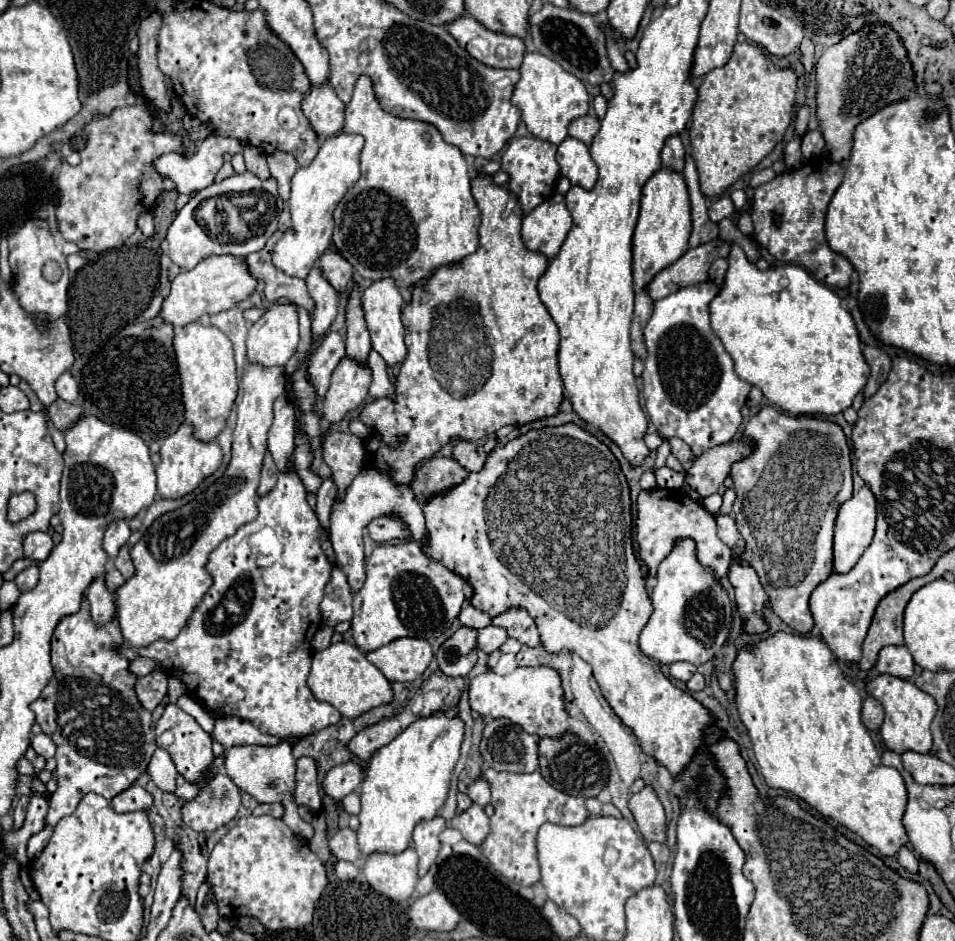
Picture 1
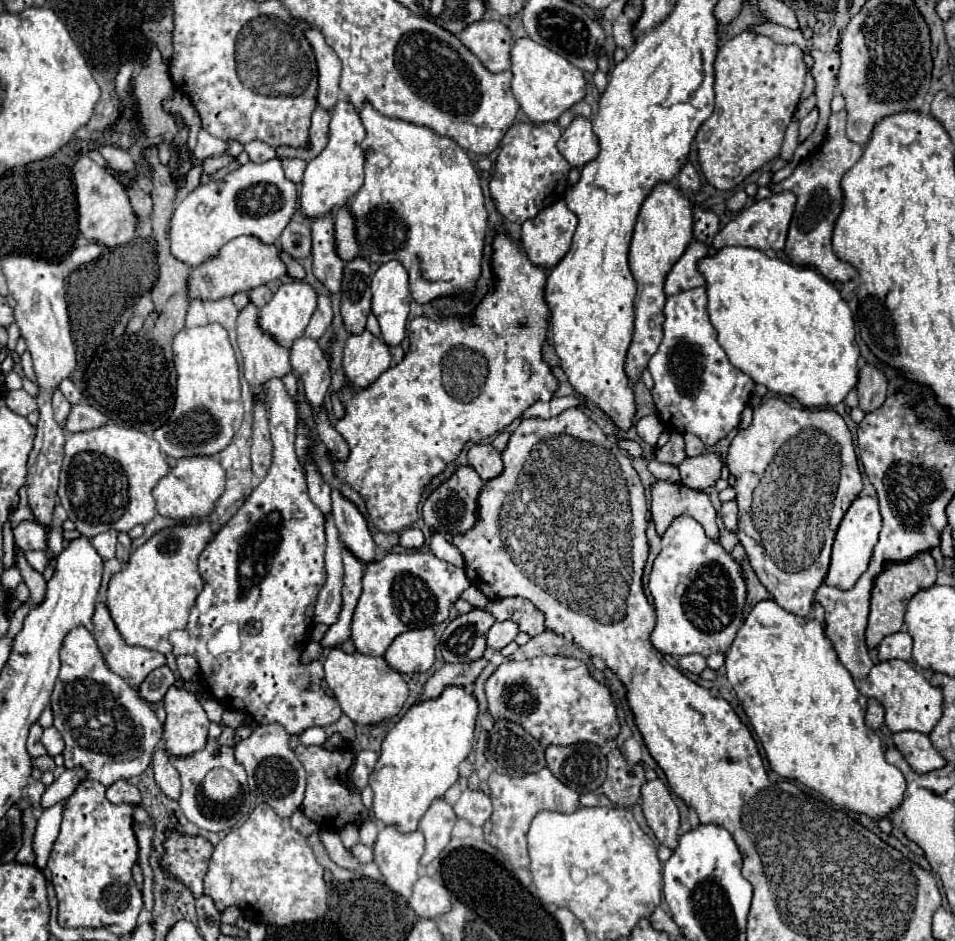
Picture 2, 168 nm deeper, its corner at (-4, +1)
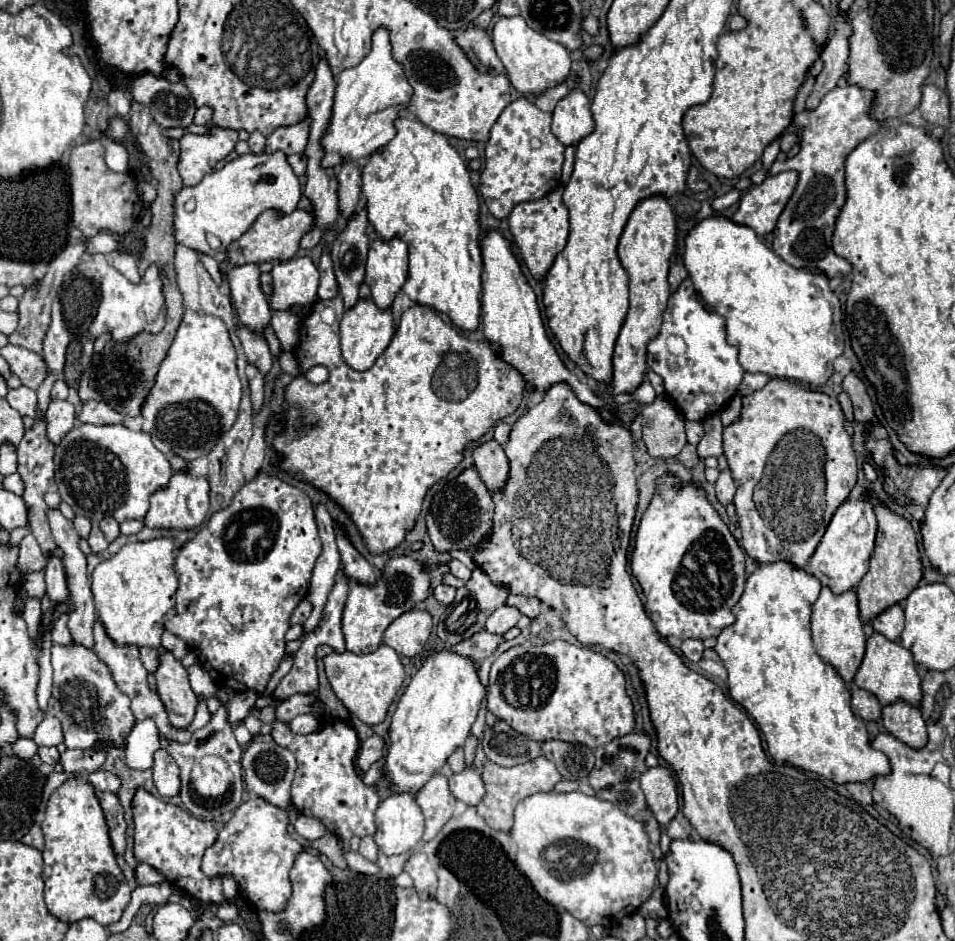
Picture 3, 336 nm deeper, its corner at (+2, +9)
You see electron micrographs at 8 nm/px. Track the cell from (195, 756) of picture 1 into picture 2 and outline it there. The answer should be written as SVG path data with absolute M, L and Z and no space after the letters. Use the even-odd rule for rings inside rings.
M172 686L164 696L164 708L168 712L162 732L164 750L178 758L204 750L210 722L194 694Z

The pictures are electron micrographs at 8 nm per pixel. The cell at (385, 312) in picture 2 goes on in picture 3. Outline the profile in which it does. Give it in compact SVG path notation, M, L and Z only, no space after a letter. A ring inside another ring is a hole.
M394 236L388 242L376 238L370 244L366 262L366 284L372 290L372 300L380 308L392 306L396 292L408 278L408 246Z

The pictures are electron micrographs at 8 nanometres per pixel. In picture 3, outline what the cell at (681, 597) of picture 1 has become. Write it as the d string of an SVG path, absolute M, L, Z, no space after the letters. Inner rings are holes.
M674 474L654 480L656 492L642 514L630 568L646 596L646 610L662 638L718 636L734 624L732 606L744 590L744 550L720 518L698 482L682 484Z

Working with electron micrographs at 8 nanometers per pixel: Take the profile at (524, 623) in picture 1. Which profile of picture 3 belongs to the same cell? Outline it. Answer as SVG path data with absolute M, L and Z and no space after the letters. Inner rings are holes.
M508 596L506 600L508 606L516 606L524 616L536 618L540 614L540 600L538 598L528 598L528 596Z

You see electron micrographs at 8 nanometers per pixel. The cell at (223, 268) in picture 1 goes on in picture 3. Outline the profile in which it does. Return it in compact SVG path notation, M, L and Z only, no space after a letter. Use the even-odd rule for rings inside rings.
M266 210L258 216L252 228L240 236L238 248L230 250L230 264L248 264L248 262L260 264L266 260L274 262L290 260L300 250L302 236L312 228L314 228L314 214L308 210L294 210L290 214L278 214L278 210Z

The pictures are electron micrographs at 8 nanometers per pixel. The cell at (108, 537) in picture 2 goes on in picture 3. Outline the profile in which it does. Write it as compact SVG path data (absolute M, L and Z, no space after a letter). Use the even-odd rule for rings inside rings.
M96 522L92 524L92 532L90 532L90 538L88 538L88 544L90 544L90 548L92 548L94 554L100 554L100 552L104 552L108 548L108 542L106 542L106 538L104 538L104 534L98 528Z

